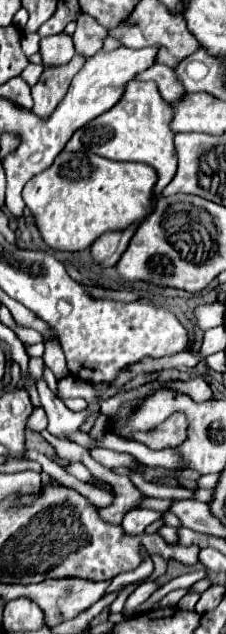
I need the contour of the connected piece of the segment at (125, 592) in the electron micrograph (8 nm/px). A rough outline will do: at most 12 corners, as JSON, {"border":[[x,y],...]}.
{"border":[[139,580],[123,589],[110,605],[110,613],[121,613],[128,596],[144,581]]}

